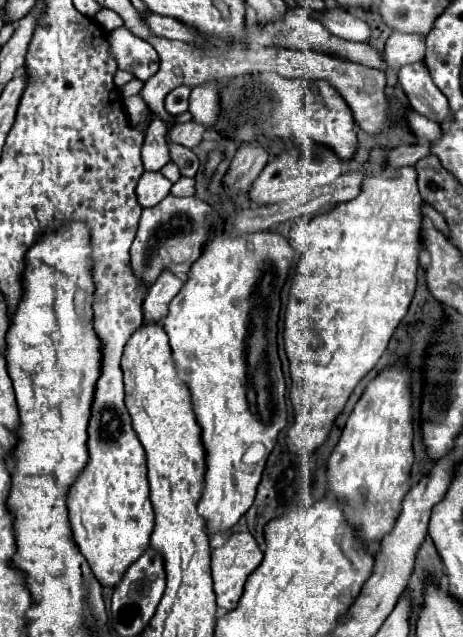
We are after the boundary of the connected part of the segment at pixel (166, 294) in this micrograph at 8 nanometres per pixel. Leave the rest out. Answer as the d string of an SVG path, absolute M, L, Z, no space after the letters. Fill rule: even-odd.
M162 272L158 280L150 286L148 296L144 300L144 322L164 320L164 316L168 314L170 300L180 292L182 284L184 282L174 272Z

